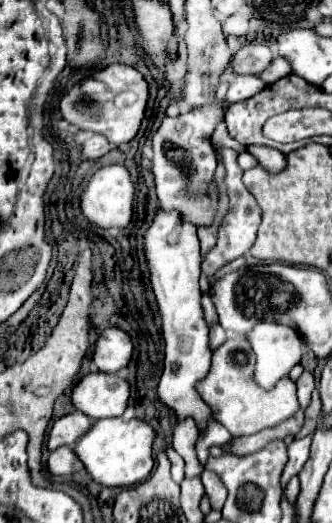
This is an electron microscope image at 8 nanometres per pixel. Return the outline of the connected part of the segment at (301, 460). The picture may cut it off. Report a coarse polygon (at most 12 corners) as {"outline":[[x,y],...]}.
{"outline":[[311,436],[295,438],[287,446],[289,462],[283,468],[281,490],[299,474],[309,458]]}

